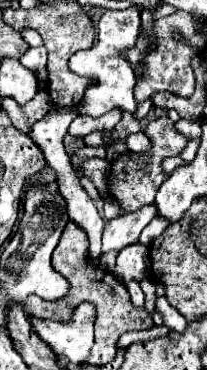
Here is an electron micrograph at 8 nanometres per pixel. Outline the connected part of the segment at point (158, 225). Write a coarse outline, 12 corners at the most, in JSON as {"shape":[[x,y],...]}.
{"shape":[[162,216],[154,218],[140,234],[140,244],[150,246],[170,222]]}

